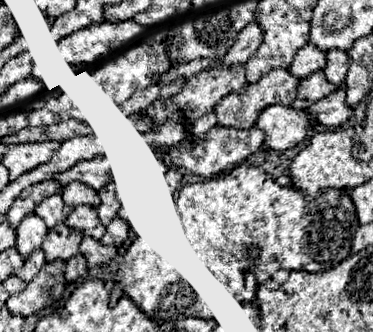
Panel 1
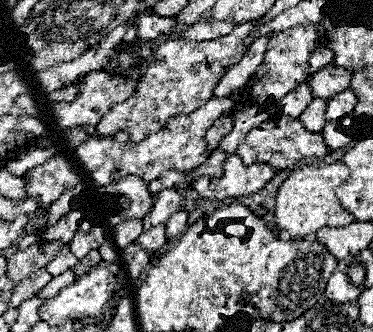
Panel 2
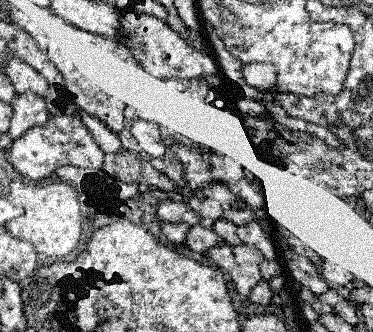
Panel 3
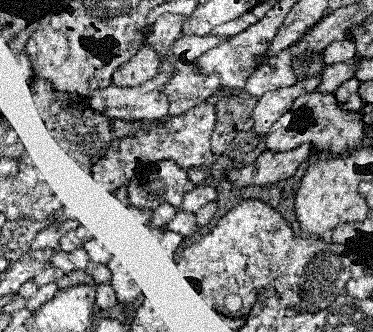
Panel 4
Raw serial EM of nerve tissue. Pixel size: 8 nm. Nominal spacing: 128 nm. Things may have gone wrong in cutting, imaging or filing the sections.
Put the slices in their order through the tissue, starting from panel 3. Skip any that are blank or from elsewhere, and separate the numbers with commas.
3, 4, 2, 1

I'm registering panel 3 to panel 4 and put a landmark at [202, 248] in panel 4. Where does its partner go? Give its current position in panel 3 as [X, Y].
[189, 261]

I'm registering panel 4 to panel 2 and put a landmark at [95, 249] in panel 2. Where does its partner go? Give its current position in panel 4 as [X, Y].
[71, 265]

